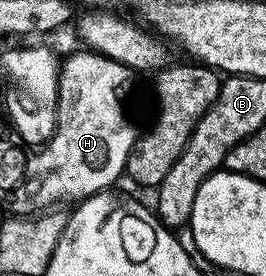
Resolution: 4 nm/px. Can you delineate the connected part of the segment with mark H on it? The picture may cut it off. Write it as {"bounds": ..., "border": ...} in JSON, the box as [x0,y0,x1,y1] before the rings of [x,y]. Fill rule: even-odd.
{"bounds":[25,48,140,208],"border":[[[82,48],[79,49],[79,54],[74,54],[71,56],[67,62],[63,61],[61,63],[60,69],[58,71],[58,119],[54,125],[54,135],[51,136],[49,142],[45,143],[37,151],[38,154],[29,159],[28,162],[28,185],[25,187],[26,191],[26,202],[32,204],[32,202],[39,202],[39,207],[50,208],[58,202],[61,198],[74,198],[73,200],[81,200],[83,198],[91,198],[93,194],[100,194],[111,189],[110,186],[118,177],[123,177],[124,171],[126,169],[126,157],[130,155],[130,150],[134,146],[134,141],[138,139],[140,133],[139,127],[134,127],[134,122],[132,119],[126,115],[126,106],[122,102],[126,102],[130,98],[130,89],[133,88],[134,82],[132,79],[132,71],[129,70],[124,64],[120,64],[116,60],[111,58],[105,58],[103,54],[96,54],[91,52],[89,49]]]}

